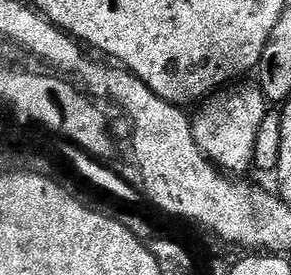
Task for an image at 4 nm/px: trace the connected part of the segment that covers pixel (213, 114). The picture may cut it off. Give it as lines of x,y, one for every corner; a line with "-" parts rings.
243,81
214,92
204,100
192,118
193,132
200,149
220,170
243,175
253,167
255,140
269,103
258,84

